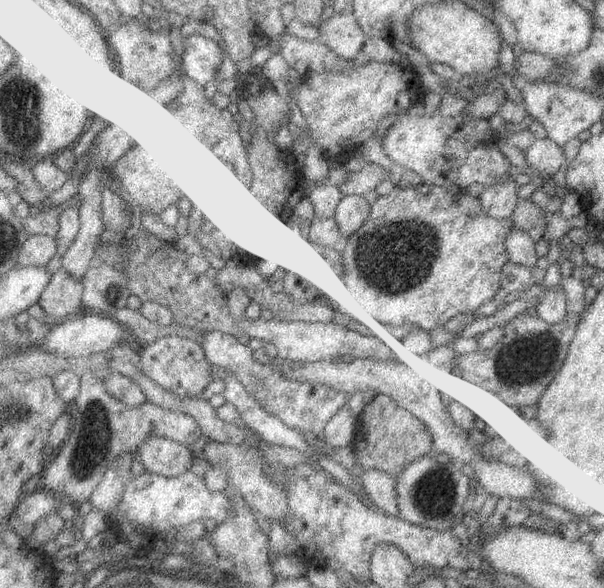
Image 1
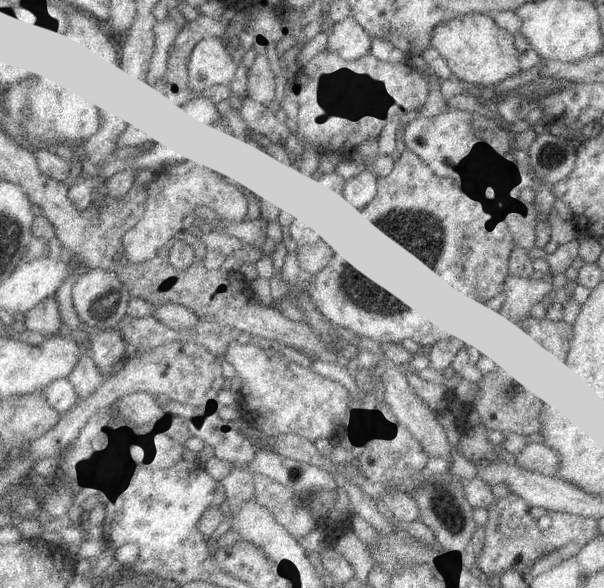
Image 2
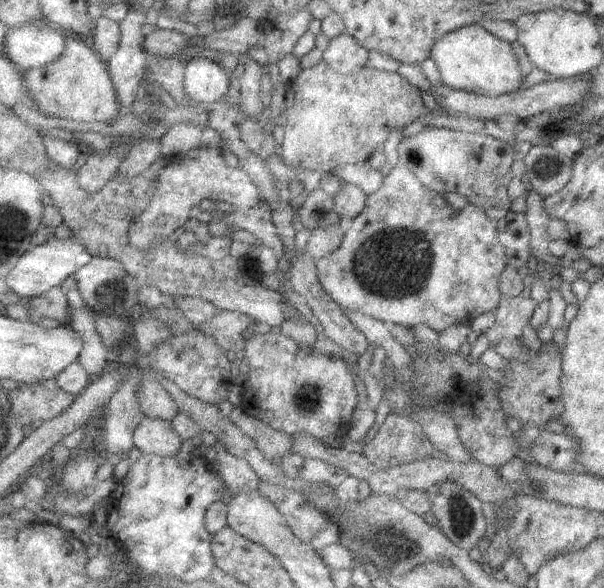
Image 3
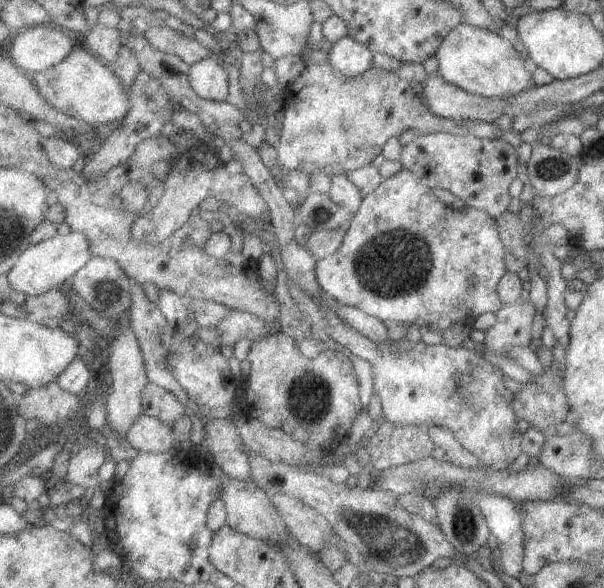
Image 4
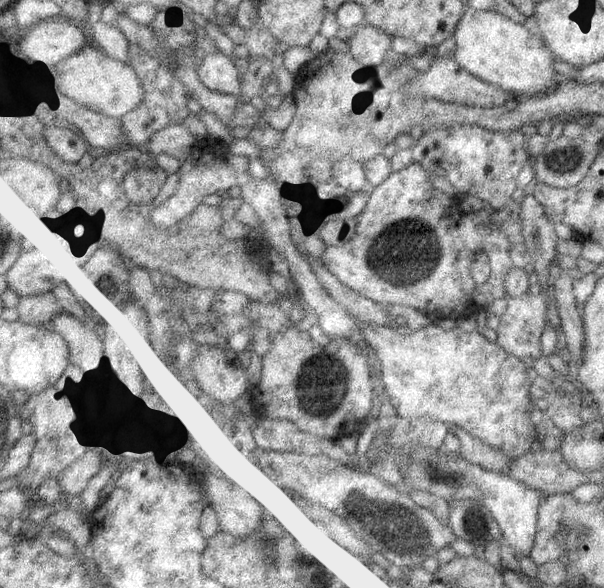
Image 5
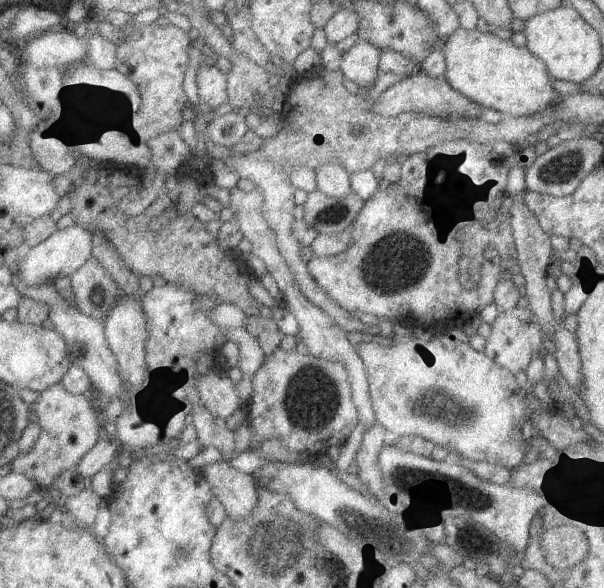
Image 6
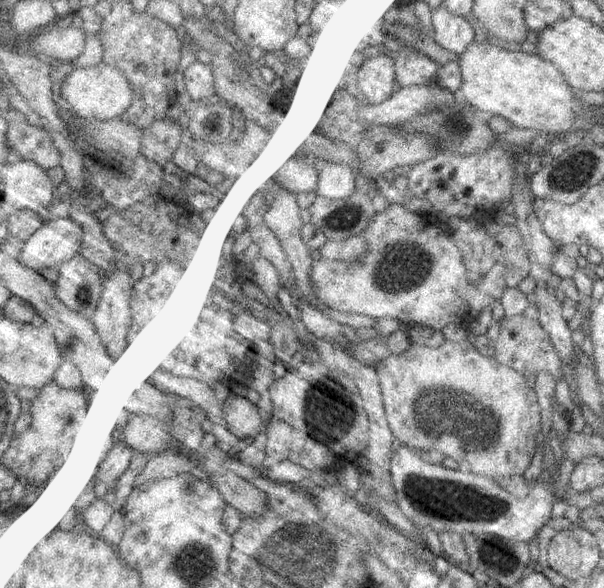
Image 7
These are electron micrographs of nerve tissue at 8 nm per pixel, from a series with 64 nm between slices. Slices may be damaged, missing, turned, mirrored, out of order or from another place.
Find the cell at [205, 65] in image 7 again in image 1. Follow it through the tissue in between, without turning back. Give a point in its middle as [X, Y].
[203, 58]

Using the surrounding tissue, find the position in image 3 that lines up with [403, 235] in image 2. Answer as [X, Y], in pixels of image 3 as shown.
[392, 253]

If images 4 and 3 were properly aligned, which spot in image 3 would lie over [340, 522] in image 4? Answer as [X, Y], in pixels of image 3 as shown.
[340, 522]

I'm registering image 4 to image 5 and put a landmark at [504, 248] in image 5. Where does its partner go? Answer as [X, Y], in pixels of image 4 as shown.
[497, 256]

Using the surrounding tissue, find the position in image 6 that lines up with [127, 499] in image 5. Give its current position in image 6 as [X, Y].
[138, 487]

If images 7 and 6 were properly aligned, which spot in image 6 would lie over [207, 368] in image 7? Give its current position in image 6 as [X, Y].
[189, 356]

